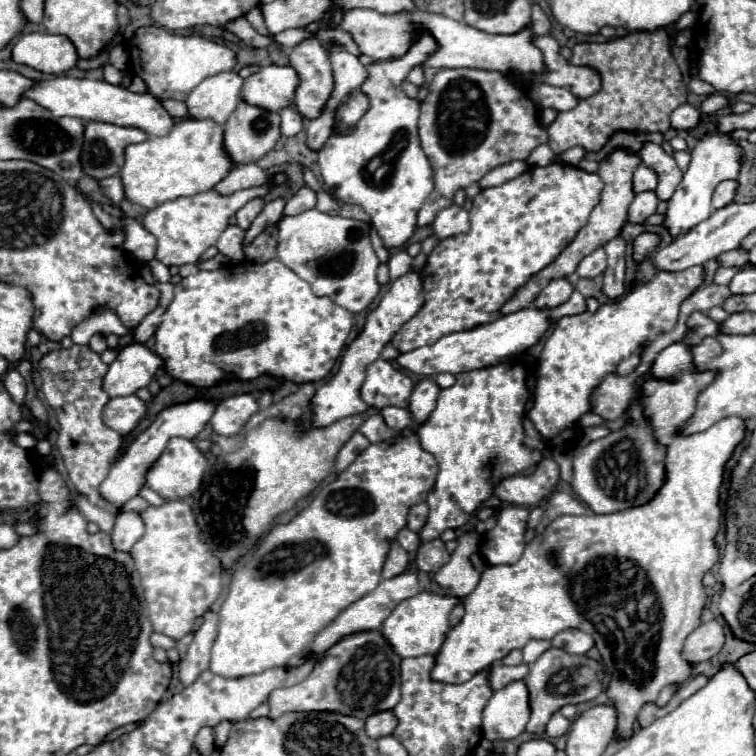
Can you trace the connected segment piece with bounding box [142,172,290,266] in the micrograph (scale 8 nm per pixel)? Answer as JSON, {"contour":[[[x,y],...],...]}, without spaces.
{"contour":[[[284,172],[272,174],[268,176],[268,180],[256,188],[246,188],[246,190],[238,190],[234,194],[218,194],[216,190],[208,190],[190,198],[176,198],[176,200],[168,200],[152,210],[148,210],[142,216],[142,226],[156,236],[158,240],[158,250],[156,250],[156,260],[160,260],[166,266],[182,266],[188,262],[198,262],[200,254],[214,246],[216,240],[220,238],[220,234],[228,228],[228,220],[252,198],[264,198],[270,188],[274,186],[284,186],[288,184],[288,176]]]}

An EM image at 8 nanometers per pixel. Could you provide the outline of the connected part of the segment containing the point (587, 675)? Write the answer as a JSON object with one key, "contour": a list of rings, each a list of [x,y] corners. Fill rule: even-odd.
{"contour":[[[548,648],[530,668],[532,674],[528,674],[526,678],[526,686],[530,692],[530,720],[526,724],[526,732],[530,734],[544,732],[550,716],[562,706],[588,702],[602,690],[602,666],[588,656],[572,656],[560,648]]]}

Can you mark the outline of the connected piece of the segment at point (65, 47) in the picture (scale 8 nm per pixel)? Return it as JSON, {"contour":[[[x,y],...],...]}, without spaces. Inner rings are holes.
{"contour":[[[30,32],[12,48],[12,60],[44,74],[64,74],[76,66],[76,48],[66,36]]]}

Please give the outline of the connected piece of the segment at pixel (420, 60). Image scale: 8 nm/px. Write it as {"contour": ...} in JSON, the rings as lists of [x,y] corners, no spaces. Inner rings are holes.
{"contour":[[[418,28],[404,56],[374,60],[374,64],[364,66],[368,76],[358,90],[368,98],[366,114],[350,134],[334,130],[318,150],[318,164],[328,192],[336,200],[362,206],[386,248],[400,248],[412,238],[418,226],[418,210],[434,190],[434,170],[418,138],[420,104],[406,96],[402,84],[408,72],[416,66],[422,68],[438,48],[438,40],[426,28]]]}

